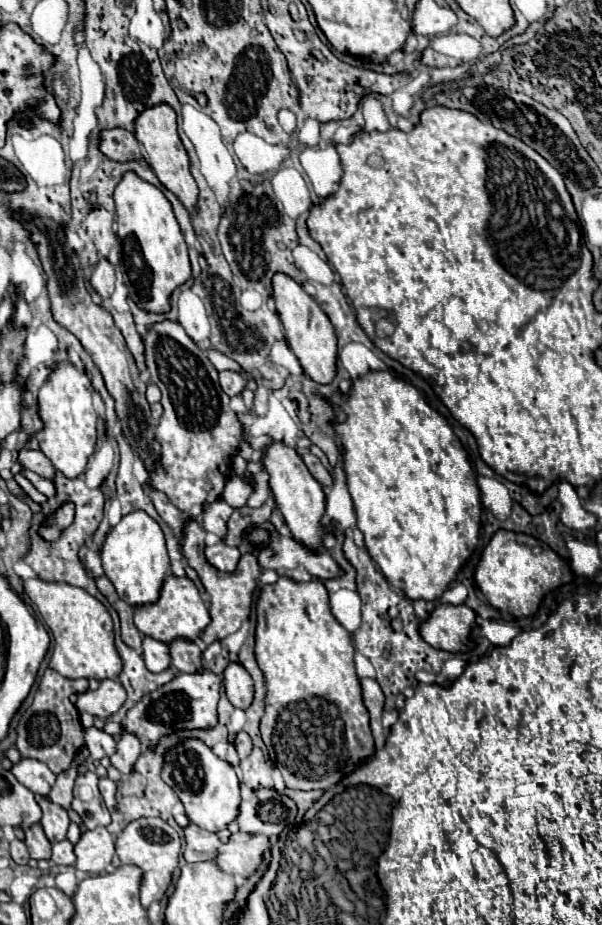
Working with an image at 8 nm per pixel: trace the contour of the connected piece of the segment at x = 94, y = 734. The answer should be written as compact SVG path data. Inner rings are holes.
M90 727L86 729L86 749L90 751L92 761L100 761L102 757L112 757L116 753L116 741L108 733Z

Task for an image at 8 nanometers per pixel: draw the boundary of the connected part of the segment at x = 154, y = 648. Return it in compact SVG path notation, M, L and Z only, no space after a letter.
M146 637L144 639L144 661L146 661L146 667L152 671L152 673L162 673L170 667L170 653L168 653L168 645L160 643L160 641L154 641L152 637Z

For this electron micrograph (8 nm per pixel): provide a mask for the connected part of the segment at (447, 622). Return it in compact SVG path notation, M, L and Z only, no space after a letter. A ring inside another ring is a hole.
M438 605L428 621L420 625L420 633L434 649L452 653L468 653L474 647L472 629L476 611L466 605Z

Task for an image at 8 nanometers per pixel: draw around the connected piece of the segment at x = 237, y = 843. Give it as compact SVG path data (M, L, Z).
M234 833L228 843L222 845L218 855L218 867L224 873L236 877L250 877L264 861L264 853L270 849L266 835Z

